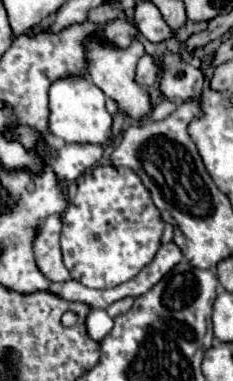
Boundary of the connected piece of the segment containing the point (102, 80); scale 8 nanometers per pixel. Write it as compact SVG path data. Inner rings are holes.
M92 40L88 44L88 78L108 96L118 104L118 110L126 116L130 116L132 120L142 120L150 114L152 110L152 100L150 94L146 92L146 88L142 84L136 82L136 64L138 58L144 54L144 46L134 40L128 48L120 50L114 48L112 44L106 42L98 42Z

